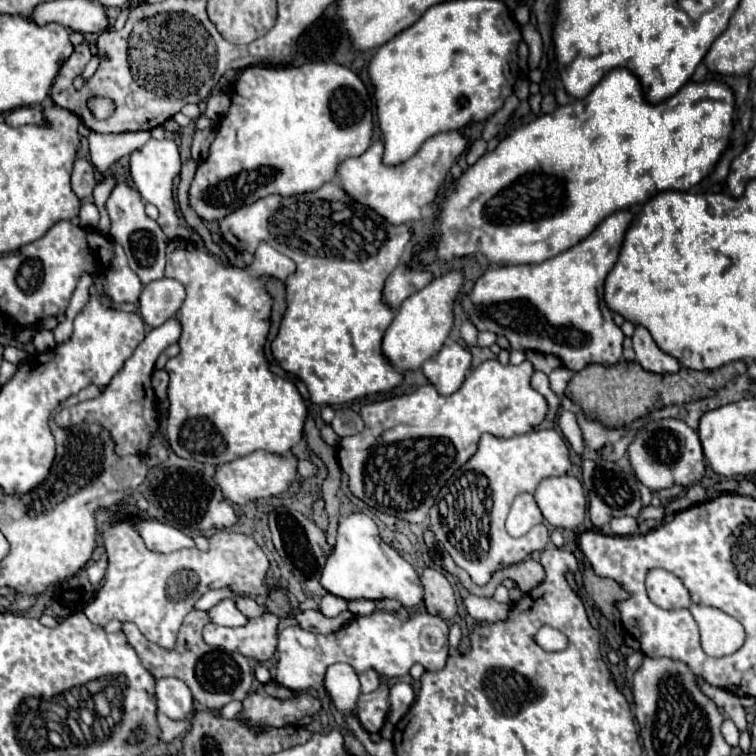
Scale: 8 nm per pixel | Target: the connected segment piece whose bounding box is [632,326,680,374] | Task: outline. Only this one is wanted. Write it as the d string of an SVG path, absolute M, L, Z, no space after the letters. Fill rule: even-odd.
M636 326L632 342L634 342L634 352L636 352L636 362L644 370L654 372L654 374L672 374L672 372L680 370L678 360L674 356L662 352L644 326Z

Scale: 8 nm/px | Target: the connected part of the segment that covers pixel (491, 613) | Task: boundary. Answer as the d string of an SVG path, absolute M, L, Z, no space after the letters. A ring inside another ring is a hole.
M468 594L464 602L466 602L468 614L478 622L496 622L506 618L506 606L496 602L494 598L478 598L474 594Z

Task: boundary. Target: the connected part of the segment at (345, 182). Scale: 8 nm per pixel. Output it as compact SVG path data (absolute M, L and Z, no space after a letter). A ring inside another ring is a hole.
M460 130L438 132L436 136L428 138L422 148L406 162L396 166L386 166L382 162L384 144L378 140L374 142L362 156L346 158L340 168L340 184L354 200L370 206L380 216L384 216L392 224L404 224L420 220L420 212L424 206L432 204L438 198L438 190L450 172L452 164L460 158L460 154L470 146L470 140Z

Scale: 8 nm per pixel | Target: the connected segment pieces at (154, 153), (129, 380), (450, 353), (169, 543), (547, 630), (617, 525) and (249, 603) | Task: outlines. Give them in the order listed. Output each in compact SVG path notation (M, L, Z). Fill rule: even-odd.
M150 138L140 150L136 150L130 156L132 184L138 188L144 202L150 202L160 210L160 216L158 216L156 222L160 224L160 228L164 230L164 234L170 240L180 238L180 224L178 224L178 218L176 218L176 206L174 206L174 194L172 194L172 182L180 174L180 166L182 166L180 148L176 146L176 142L172 138L166 138L166 140Z
M168 318L162 326L152 328L144 342L134 350L134 354L124 362L122 370L112 378L112 382L106 386L106 390L94 398L94 400L86 400L86 402L78 402L76 406L64 408L56 414L56 424L58 426L74 426L80 422L100 422L104 428L110 430L114 442L116 442L116 452L122 454L146 454L148 442L150 442L150 434L154 430L160 430L160 422L158 422L158 414L156 414L156 396L154 396L154 388L150 384L150 376L156 364L156 358L160 356L160 352L178 342L182 334L182 324L178 322L178 318Z
M448 342L434 358L422 364L422 372L436 386L436 390L446 396L462 386L470 370L470 362L472 354L466 346L460 346L458 342Z
M142 518L136 522L136 530L142 536L146 548L154 550L154 552L174 552L180 548L192 548L194 540L190 536L186 536L184 532L162 524L158 520L150 520L150 518Z
M542 626L542 628L538 630L538 634L536 634L536 642L538 642L544 650L550 650L550 652L564 650L566 644L568 644L566 636L564 636L560 630L552 628L552 626Z
M630 516L612 518L612 520L610 520L610 530L612 530L612 534L628 536L628 534L634 534L634 532L638 530L638 524L636 524L636 520L630 518Z
M242 598L242 614L248 618L254 618L254 616L260 616L262 610L252 598Z

